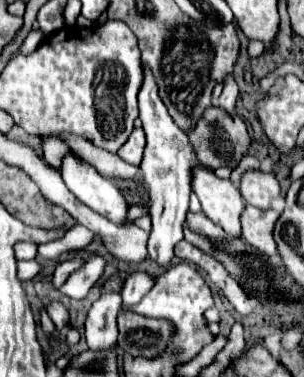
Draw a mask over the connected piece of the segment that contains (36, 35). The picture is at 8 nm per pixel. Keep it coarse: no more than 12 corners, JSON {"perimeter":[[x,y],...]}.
{"perimeter":[[40,29],[31,30],[19,55],[33,53],[45,39]]}

